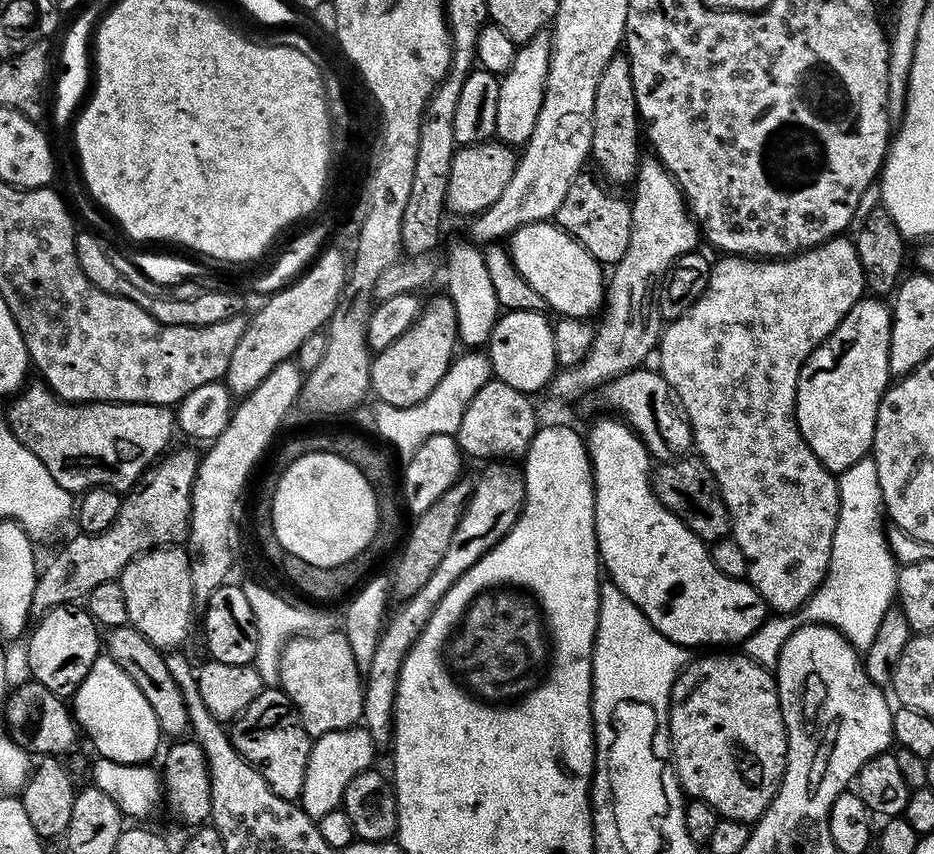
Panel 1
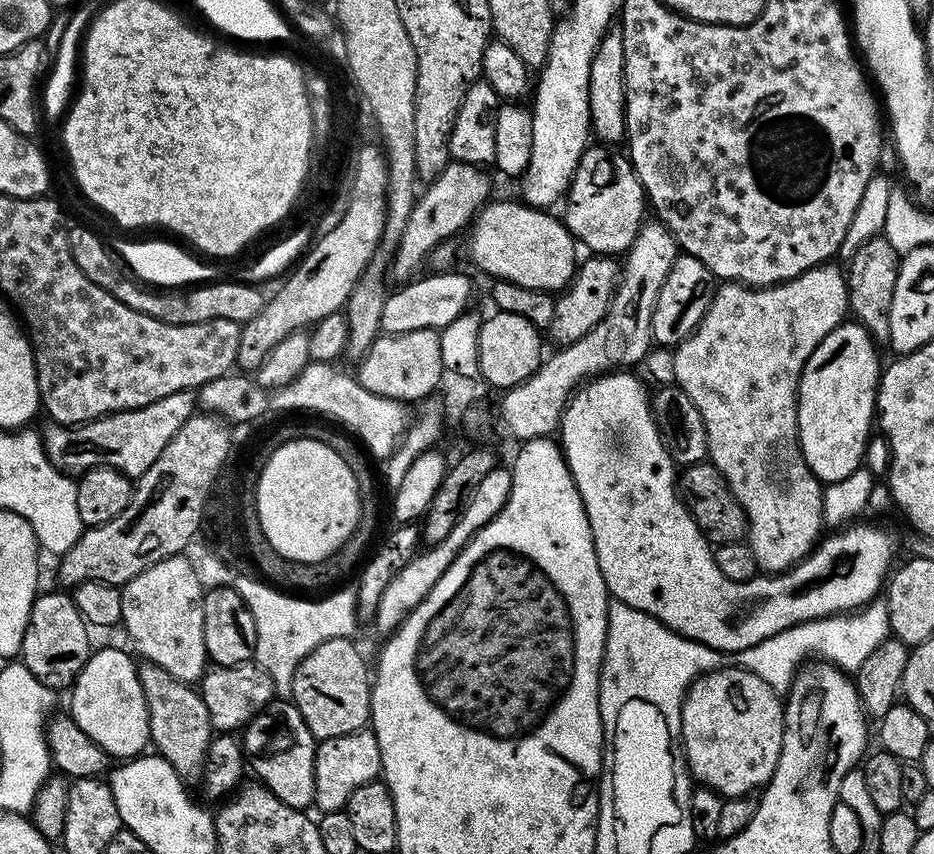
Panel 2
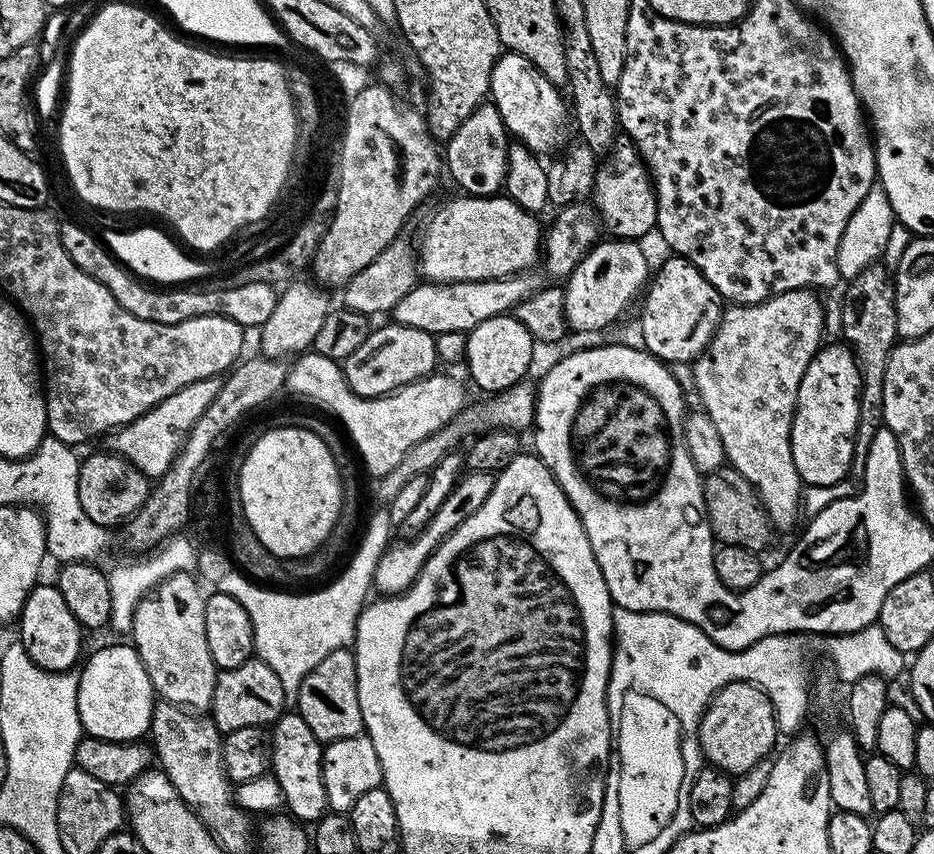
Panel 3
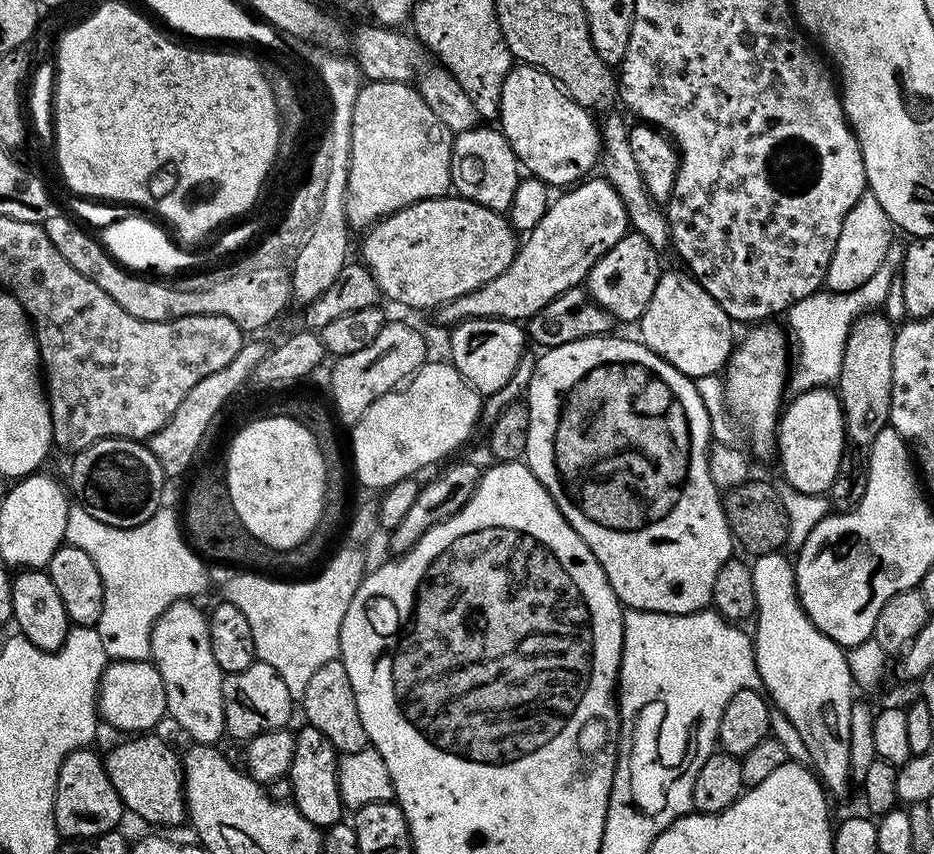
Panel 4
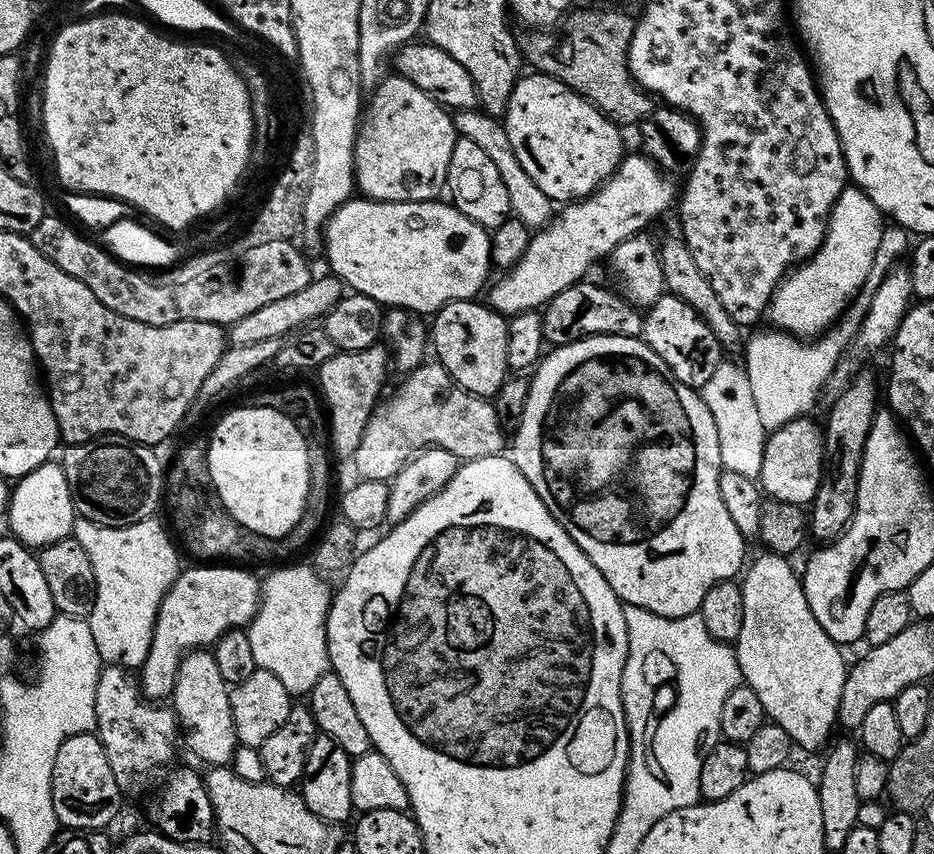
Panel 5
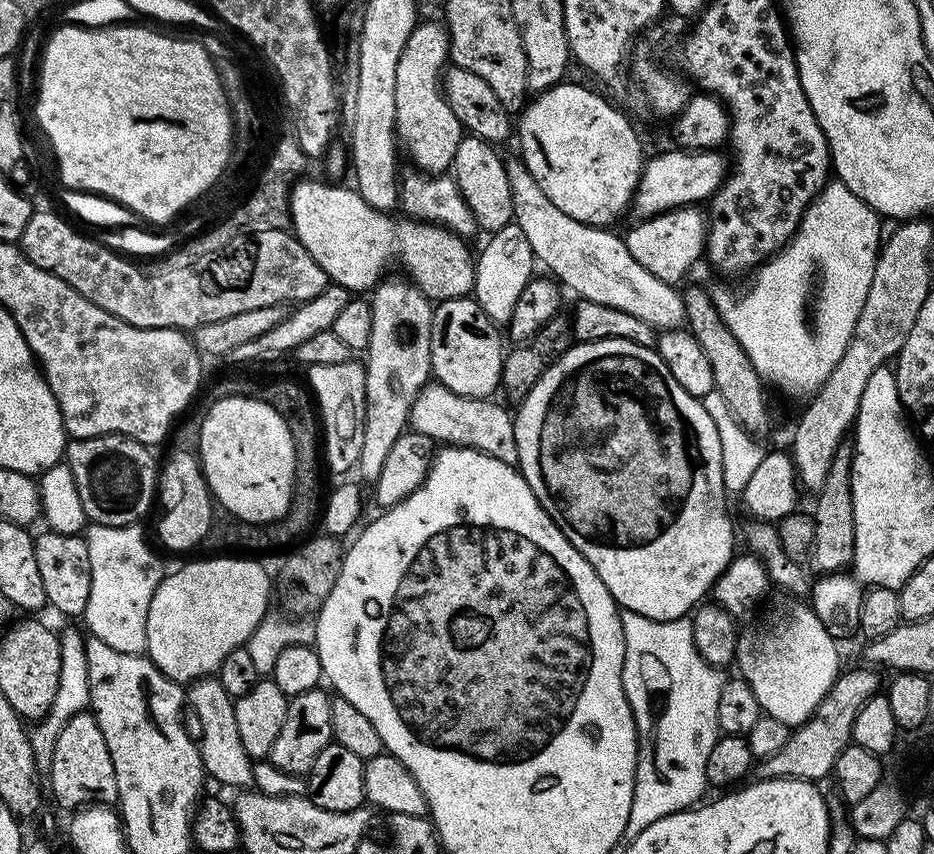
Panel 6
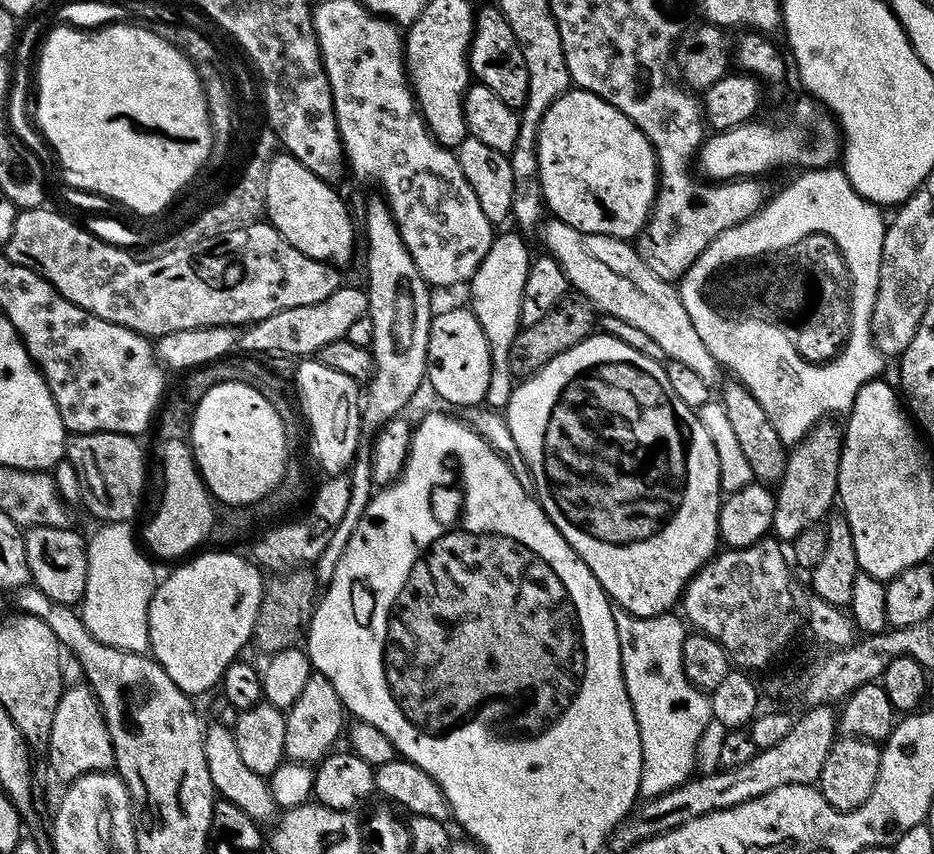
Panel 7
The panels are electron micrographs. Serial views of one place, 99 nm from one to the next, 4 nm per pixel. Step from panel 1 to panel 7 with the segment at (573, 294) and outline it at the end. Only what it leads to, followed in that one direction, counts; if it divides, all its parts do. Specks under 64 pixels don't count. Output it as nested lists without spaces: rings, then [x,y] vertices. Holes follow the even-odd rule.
[[[276,154],[268,162],[265,174],[265,204],[267,223],[277,228],[302,254],[315,260],[343,266],[352,256],[352,216],[344,200],[329,181],[318,178],[311,168],[302,166],[291,154]]]

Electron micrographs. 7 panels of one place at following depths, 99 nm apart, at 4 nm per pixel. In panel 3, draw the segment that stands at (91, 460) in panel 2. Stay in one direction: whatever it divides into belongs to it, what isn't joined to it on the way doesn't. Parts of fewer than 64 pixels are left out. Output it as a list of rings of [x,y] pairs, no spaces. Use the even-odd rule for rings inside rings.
[[[215,376],[190,382],[190,386],[182,386],[178,394],[170,394],[162,402],[158,402],[146,414],[134,418],[134,422],[123,424],[121,428],[115,429],[107,437],[107,451],[117,452],[122,458],[126,458],[138,470],[142,470],[149,478],[159,478],[166,474],[166,470],[176,460],[176,455],[184,447],[184,440],[190,434],[194,422],[206,414],[210,402],[218,398],[218,390],[221,381]]]

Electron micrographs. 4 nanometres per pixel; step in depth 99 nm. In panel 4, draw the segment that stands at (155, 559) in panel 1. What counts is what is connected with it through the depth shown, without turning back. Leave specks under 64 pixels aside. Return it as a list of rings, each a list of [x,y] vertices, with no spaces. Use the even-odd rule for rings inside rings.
[[[185,598],[182,600],[176,600],[170,605],[156,620],[155,626],[151,630],[151,659],[156,665],[156,669],[162,676],[164,684],[164,697],[165,697],[165,709],[167,715],[173,720],[191,737],[190,740],[199,744],[211,744],[217,743],[216,741],[220,736],[225,735],[225,711],[222,708],[222,682],[224,681],[225,673],[222,672],[221,667],[218,666],[218,662],[215,661],[214,652],[210,645],[210,636],[207,617],[205,613],[195,605],[196,602],[191,599]]]

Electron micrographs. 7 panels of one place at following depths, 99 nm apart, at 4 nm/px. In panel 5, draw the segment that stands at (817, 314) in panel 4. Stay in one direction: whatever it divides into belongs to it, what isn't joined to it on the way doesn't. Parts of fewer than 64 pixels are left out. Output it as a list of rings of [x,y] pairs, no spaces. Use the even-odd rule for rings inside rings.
[[[890,224],[884,228],[878,251],[874,256],[874,263],[870,266],[870,272],[860,292],[845,308],[843,315],[817,338],[801,340],[779,328],[769,328],[770,330],[760,328],[748,342],[745,341],[746,352],[742,364],[745,376],[750,381],[758,418],[761,419],[765,433],[770,434],[809,413],[807,411],[815,404],[820,392],[823,393],[838,361],[843,359],[848,345],[852,343],[853,337],[861,328],[878,286],[899,263],[898,258],[909,251],[908,239],[910,239],[908,230],[900,225]]]

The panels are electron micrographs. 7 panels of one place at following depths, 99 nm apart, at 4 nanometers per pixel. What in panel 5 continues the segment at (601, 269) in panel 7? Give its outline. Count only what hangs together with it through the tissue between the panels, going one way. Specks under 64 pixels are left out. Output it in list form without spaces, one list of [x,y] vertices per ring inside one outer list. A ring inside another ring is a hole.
[[[476,108],[455,111],[453,120],[457,135],[477,143],[497,167],[498,174],[501,175],[502,182],[506,185],[506,192],[510,195],[511,213],[532,230],[545,227],[554,215],[554,202],[548,195],[543,194],[542,190],[538,189],[537,184],[530,178],[526,170],[522,170],[521,162],[514,154],[514,148],[510,143],[509,135],[505,132],[503,123],[497,117]]]

